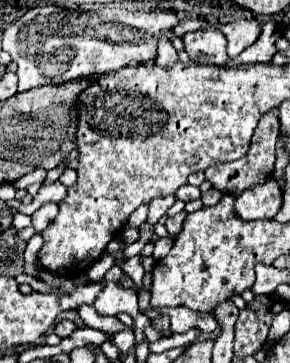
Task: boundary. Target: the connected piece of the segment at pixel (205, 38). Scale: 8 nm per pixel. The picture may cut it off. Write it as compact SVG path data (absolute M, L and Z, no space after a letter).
M205 27L193 33L185 33L183 37L185 51L189 53L193 63L199 65L227 65L229 57L225 53L227 39L215 27Z

